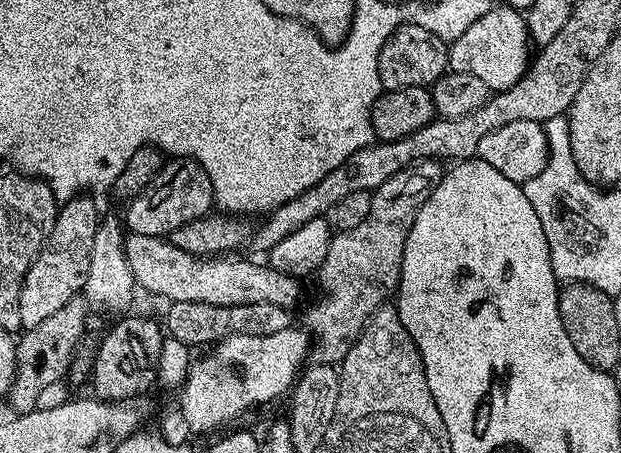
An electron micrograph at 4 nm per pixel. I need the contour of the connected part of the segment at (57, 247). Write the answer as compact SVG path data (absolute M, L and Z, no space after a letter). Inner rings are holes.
M79 196L71 202L61 203L52 232L22 281L20 320L26 330L36 328L48 320L48 316L60 312L68 300L79 297L86 289L88 264L92 264L92 240L100 221L98 206L90 198L93 197Z

